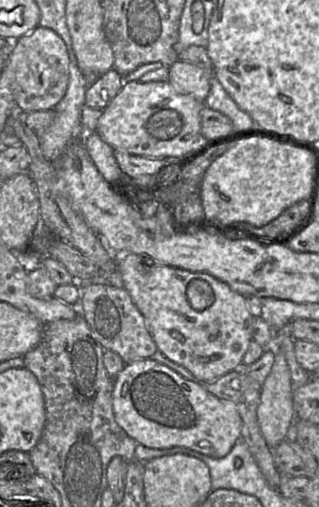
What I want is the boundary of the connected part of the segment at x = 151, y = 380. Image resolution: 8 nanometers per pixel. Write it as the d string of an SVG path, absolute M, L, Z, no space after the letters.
M150 358L126 363L113 383L116 423L138 444L152 449L185 447L223 458L241 437L242 420L230 401L218 399L198 381L190 381Z

